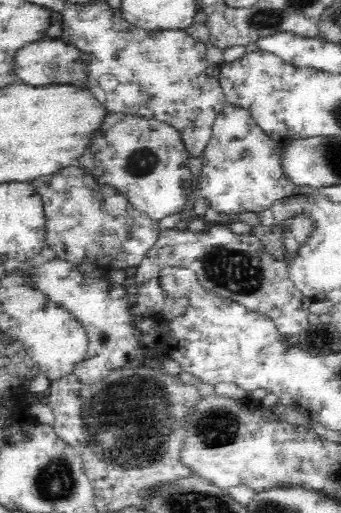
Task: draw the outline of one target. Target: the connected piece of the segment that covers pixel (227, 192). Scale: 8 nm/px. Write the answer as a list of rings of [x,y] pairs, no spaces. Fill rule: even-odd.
[[[226,102],[216,114],[212,126],[212,135],[201,155],[203,159],[202,173],[200,173],[199,189],[204,199],[214,211],[226,215],[242,215],[253,211],[256,214],[266,211],[276,201],[296,194],[297,185],[286,176],[282,166],[284,145],[279,140],[272,139],[252,118],[248,108],[238,107]]]

